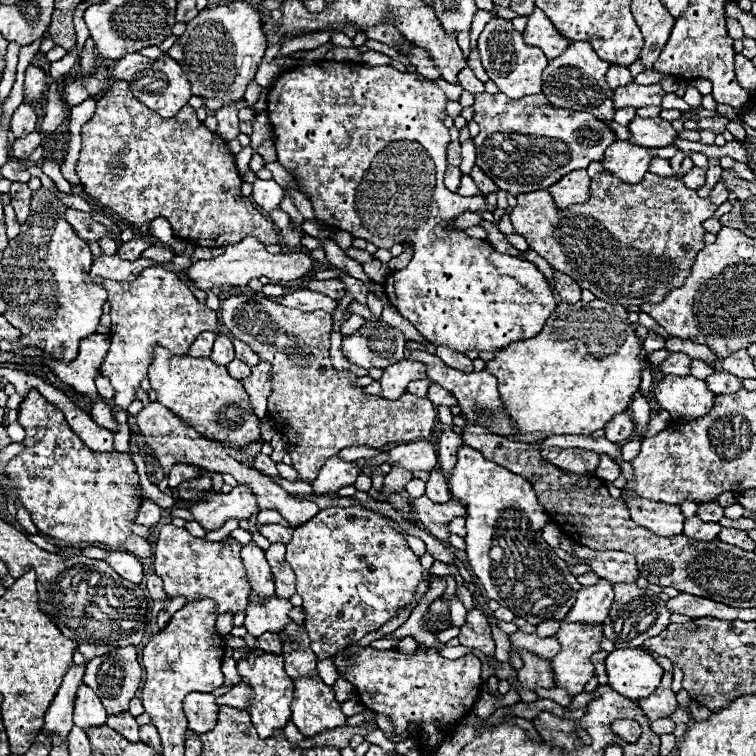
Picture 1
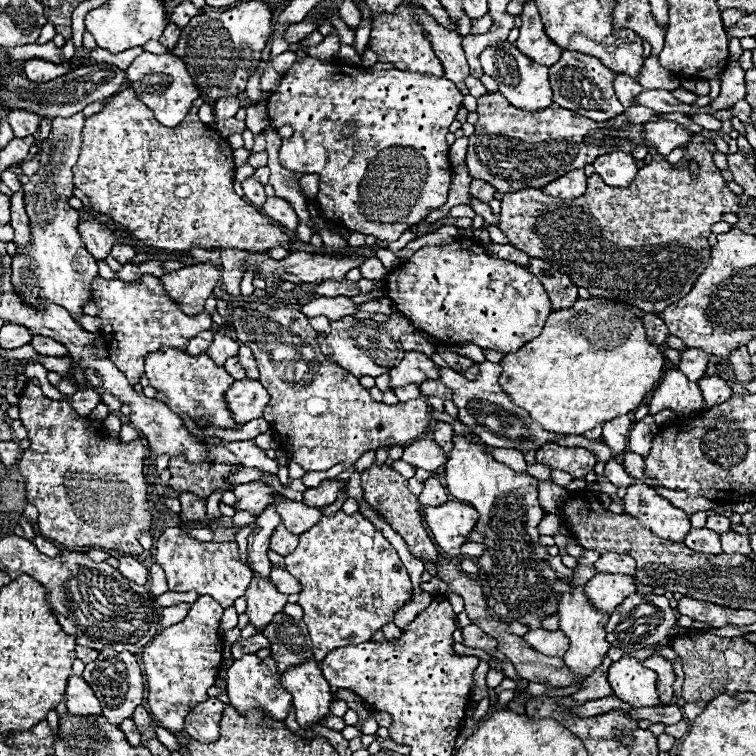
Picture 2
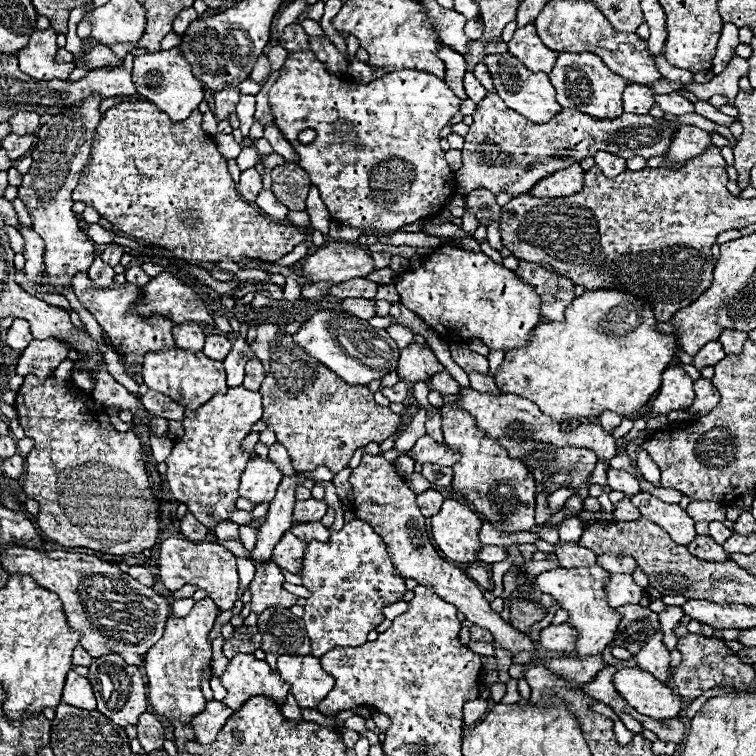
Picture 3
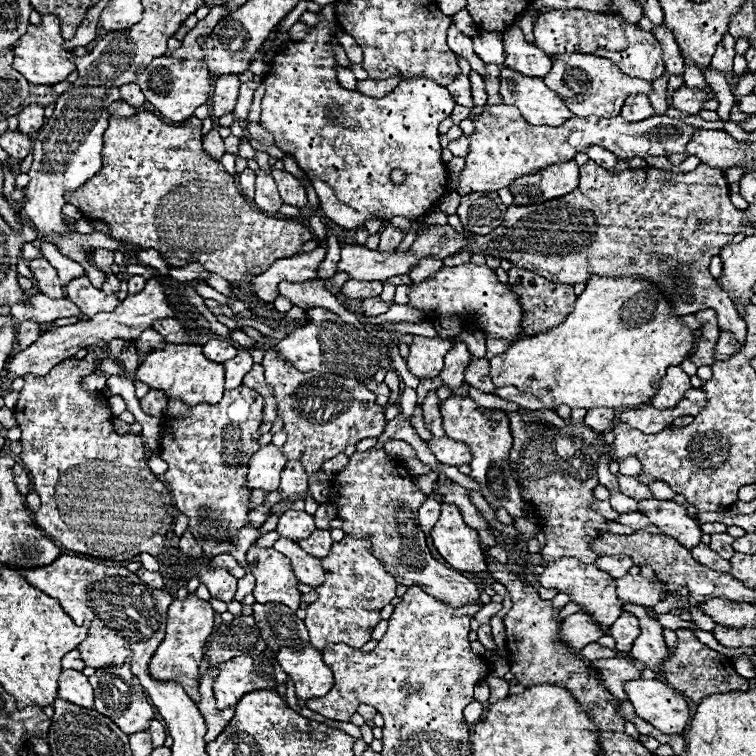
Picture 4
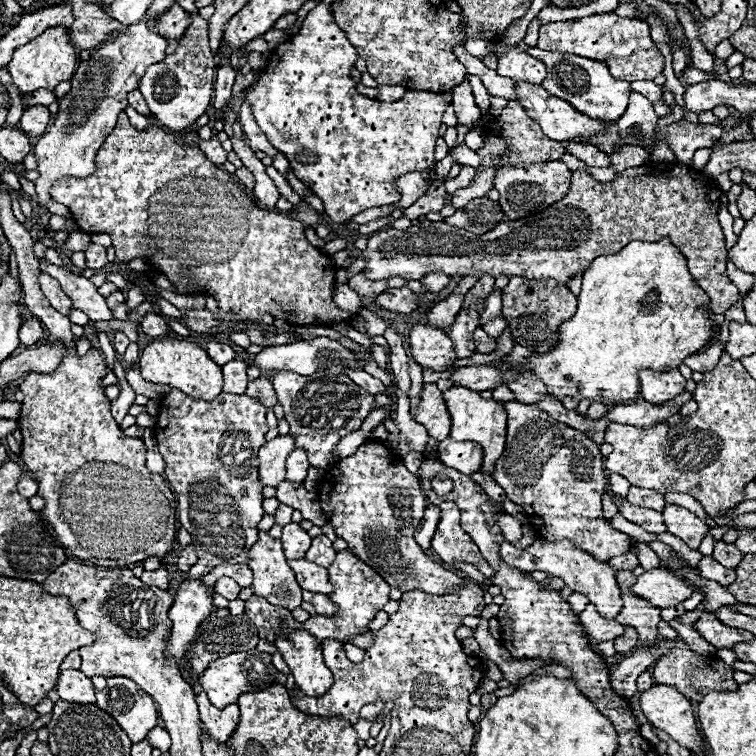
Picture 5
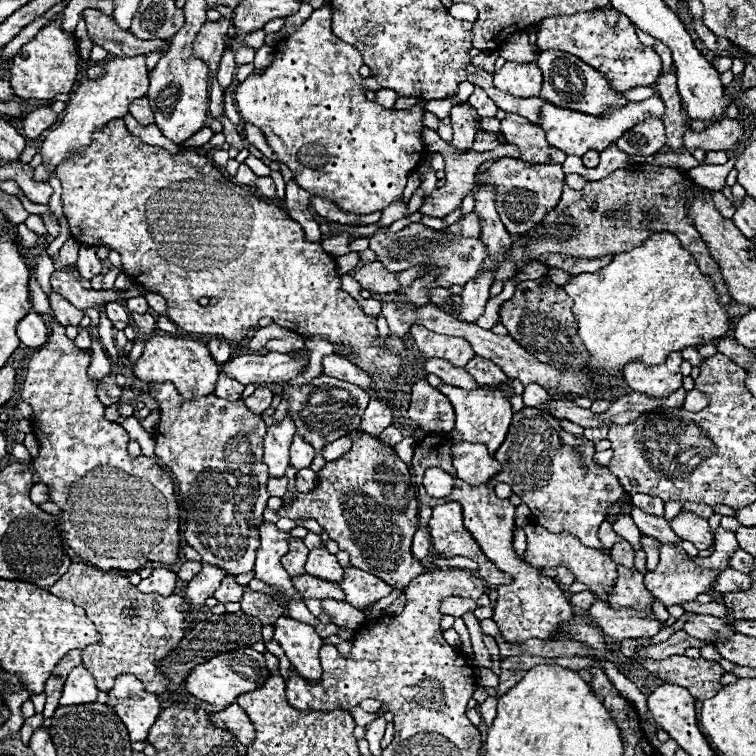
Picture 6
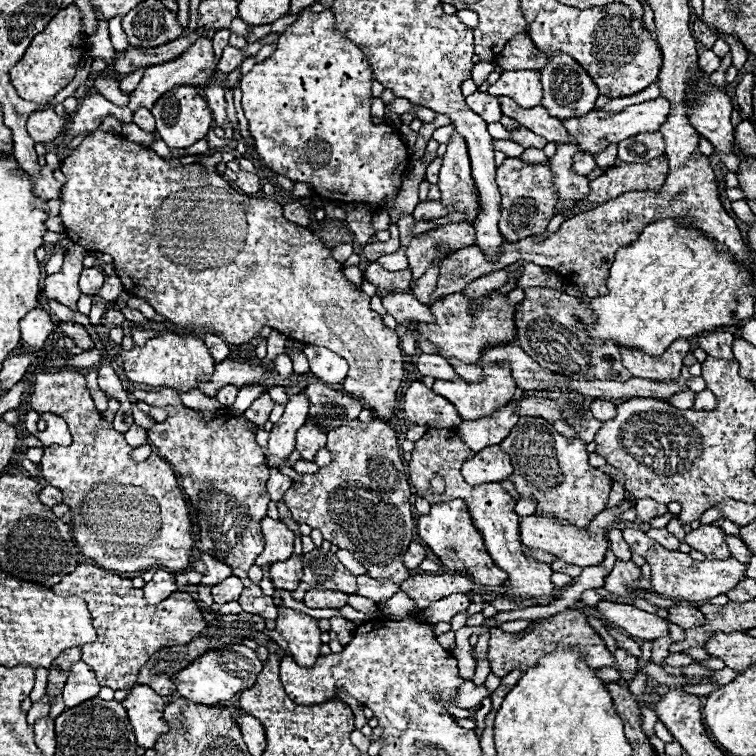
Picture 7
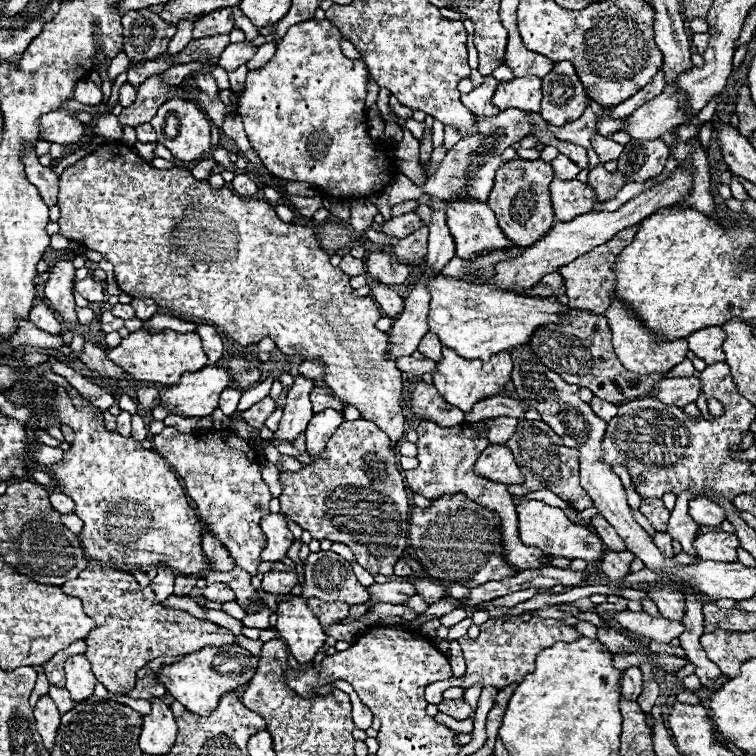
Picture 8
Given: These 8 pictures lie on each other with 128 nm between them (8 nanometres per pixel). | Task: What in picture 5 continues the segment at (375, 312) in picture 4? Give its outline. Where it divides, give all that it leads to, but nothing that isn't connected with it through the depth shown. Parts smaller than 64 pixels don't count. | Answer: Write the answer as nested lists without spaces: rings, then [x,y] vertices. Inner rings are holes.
[[[404,286],[404,288],[386,290],[386,294],[380,294],[376,298],[376,304],[380,308],[384,308],[384,310],[390,310],[390,312],[410,314],[410,312],[414,312],[420,306],[420,300],[408,286]]]

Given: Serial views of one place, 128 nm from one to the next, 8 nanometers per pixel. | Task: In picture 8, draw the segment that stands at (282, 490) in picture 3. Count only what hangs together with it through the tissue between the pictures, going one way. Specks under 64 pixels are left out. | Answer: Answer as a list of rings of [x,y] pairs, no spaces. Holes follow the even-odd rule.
[[[342,410],[334,412],[318,412],[312,416],[306,428],[306,448],[310,454],[320,454],[334,430],[344,422]]]

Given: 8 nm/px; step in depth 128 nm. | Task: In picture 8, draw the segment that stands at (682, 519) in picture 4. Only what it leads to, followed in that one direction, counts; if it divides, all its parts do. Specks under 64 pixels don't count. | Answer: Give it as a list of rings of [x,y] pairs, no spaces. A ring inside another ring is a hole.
[[[708,532],[694,540],[694,548],[702,560],[710,558],[714,562],[734,562],[738,558],[740,542],[736,534]]]

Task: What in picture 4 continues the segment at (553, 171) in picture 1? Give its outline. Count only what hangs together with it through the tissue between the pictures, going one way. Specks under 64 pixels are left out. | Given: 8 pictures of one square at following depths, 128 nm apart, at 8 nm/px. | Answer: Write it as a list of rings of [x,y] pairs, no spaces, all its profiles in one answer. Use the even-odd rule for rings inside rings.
[[[510,104],[486,106],[486,110],[474,120],[476,132],[468,136],[470,154],[466,156],[466,166],[460,180],[460,196],[472,192],[496,192],[510,186],[514,178],[532,174],[534,170],[568,162],[578,152],[588,146],[602,146],[610,150],[616,158],[648,158],[648,156],[670,156],[674,152],[684,152],[690,138],[694,138],[694,128],[682,120],[668,116],[652,116],[644,122],[622,122],[622,118],[570,118],[558,128],[532,126],[528,124],[520,110]]]

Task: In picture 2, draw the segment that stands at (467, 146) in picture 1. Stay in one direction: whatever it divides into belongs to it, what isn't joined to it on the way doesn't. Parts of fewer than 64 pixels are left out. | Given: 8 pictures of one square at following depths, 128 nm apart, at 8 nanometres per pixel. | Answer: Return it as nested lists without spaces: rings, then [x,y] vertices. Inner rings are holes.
[[[463,162],[457,168],[454,168],[452,174],[452,183],[448,195],[447,203],[442,206],[438,211],[431,212],[425,219],[426,223],[433,223],[441,218],[442,214],[447,215],[449,210],[457,205],[466,204],[470,205],[470,182],[471,178],[466,166],[466,162]],[[458,193],[458,194],[457,194]],[[440,214],[439,218],[435,218]]]

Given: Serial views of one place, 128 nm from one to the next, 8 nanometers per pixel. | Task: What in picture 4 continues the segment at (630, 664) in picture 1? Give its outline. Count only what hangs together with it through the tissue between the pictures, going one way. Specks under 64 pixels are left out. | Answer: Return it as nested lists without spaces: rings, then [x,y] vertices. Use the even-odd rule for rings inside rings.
[[[634,680],[626,684],[634,712],[662,734],[684,734],[690,718],[686,698],[660,680]]]

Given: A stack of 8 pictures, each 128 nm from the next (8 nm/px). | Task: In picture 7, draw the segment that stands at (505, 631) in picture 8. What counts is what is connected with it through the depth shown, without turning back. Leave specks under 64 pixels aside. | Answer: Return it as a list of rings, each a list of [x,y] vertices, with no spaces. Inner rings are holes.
[[[560,612],[556,616],[544,618],[538,622],[538,626],[534,626],[532,630],[528,630],[526,634],[510,634],[504,632],[500,628],[492,628],[490,630],[490,644],[488,644],[488,662],[490,662],[490,672],[496,674],[498,678],[504,678],[506,674],[510,674],[510,670],[522,670],[526,672],[528,668],[534,668],[538,664],[538,658],[548,654],[550,650],[556,650],[560,644],[572,646],[572,648],[584,648],[586,650],[586,662],[594,668],[604,668],[604,666],[614,666],[616,662],[610,656],[608,648],[604,646],[602,638],[598,636],[598,632],[586,622],[586,614],[584,612]]]

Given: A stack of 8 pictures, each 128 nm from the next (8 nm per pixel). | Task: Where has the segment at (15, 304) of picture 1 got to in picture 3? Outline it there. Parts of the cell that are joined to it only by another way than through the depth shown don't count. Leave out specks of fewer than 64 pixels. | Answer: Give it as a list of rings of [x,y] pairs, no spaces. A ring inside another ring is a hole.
[[[92,94],[92,98],[82,100],[78,106],[68,106],[66,110],[62,110],[62,114],[52,116],[38,130],[36,148],[32,150],[34,164],[24,174],[24,180],[18,188],[18,198],[26,204],[32,216],[32,226],[46,244],[46,252],[44,252],[46,276],[54,288],[30,282],[24,272],[16,272],[16,282],[30,294],[34,292],[60,294],[64,286],[70,286],[72,276],[76,272],[86,272],[92,266],[94,242],[90,242],[90,238],[78,228],[78,220],[70,208],[74,204],[72,192],[78,184],[78,178],[84,172],[84,168],[90,164],[90,152],[92,152],[96,126],[102,120],[100,102],[102,98],[98,94]]]

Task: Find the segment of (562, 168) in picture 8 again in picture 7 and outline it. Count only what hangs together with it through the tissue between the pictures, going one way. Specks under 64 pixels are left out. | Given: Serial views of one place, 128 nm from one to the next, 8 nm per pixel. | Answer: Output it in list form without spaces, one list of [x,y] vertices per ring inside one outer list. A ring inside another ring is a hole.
[[[576,154],[574,156],[574,164],[572,164],[572,170],[580,176],[586,176],[590,170],[594,170],[596,164],[594,164],[594,158],[590,154]]]

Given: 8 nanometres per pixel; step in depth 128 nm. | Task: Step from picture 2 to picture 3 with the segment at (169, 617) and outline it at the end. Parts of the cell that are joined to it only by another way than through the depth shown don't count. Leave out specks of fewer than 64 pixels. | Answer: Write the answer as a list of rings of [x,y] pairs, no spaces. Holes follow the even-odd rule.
[[[178,598],[178,600],[172,604],[172,614],[178,616],[178,618],[182,618],[182,616],[186,616],[186,614],[190,612],[192,606],[194,606],[194,600],[192,600],[192,598]]]

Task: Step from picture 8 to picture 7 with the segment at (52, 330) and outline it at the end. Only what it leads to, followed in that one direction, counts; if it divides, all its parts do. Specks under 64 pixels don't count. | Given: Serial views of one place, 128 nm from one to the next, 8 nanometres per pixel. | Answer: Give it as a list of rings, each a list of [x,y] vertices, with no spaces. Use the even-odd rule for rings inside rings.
[[[34,308],[20,320],[20,330],[22,330],[22,340],[26,344],[40,348],[44,346],[48,334],[54,330],[54,322],[46,310]]]

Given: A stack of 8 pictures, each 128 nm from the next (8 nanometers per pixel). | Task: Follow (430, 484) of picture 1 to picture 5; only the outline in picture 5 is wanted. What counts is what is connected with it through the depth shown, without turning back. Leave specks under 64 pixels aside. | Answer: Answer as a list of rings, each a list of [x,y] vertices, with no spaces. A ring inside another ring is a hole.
[[[428,506],[426,512],[424,512],[422,522],[420,522],[418,528],[416,528],[416,542],[418,542],[424,550],[430,550],[430,542],[432,542],[434,530],[436,530],[436,526],[438,526],[438,520],[440,520],[440,508],[438,508],[438,506]]]

